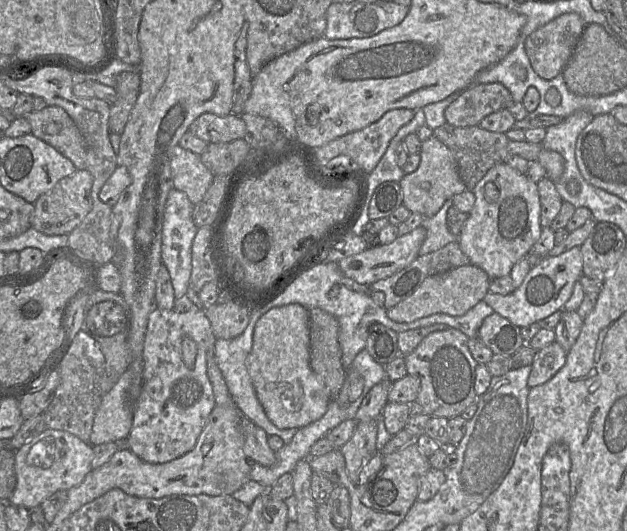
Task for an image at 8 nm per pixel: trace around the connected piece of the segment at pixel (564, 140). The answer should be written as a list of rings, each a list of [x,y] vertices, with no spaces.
[[[577,111],[563,119],[559,124],[548,127],[542,141],[544,149],[559,153],[565,160],[565,167],[561,177],[553,181],[557,189],[559,183],[567,182],[574,177],[578,183],[583,180],[575,158],[576,141],[582,130],[592,122],[594,116],[586,111]]]

